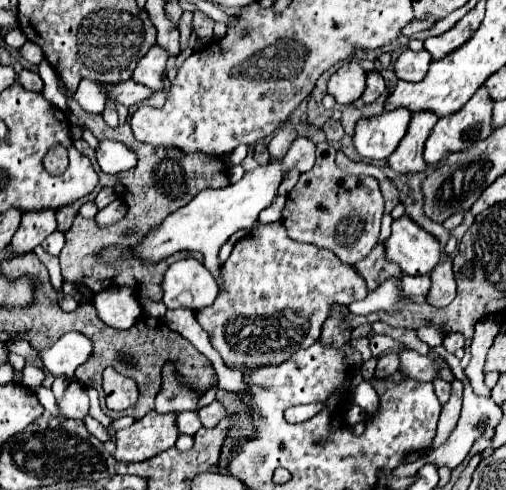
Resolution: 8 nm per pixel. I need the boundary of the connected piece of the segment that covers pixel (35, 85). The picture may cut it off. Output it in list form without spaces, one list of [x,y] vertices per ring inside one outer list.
[[[23,69],[23,71],[19,73],[19,83],[21,83],[25,89],[29,89],[29,91],[41,91],[41,87],[43,87],[41,77],[39,77],[37,73],[33,73],[33,71],[27,71],[27,69]]]

